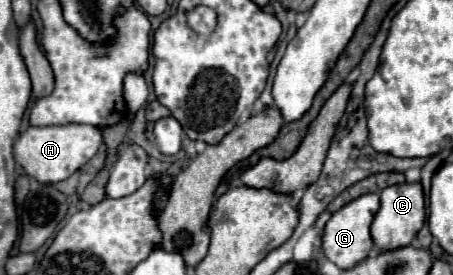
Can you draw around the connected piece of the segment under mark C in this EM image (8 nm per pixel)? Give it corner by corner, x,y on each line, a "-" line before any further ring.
420,181
390,185
382,189
380,209
372,221
372,239
376,243
376,249
398,249
402,245
410,245
410,241
422,229
424,219
426,219
426,209
424,209
424,193

